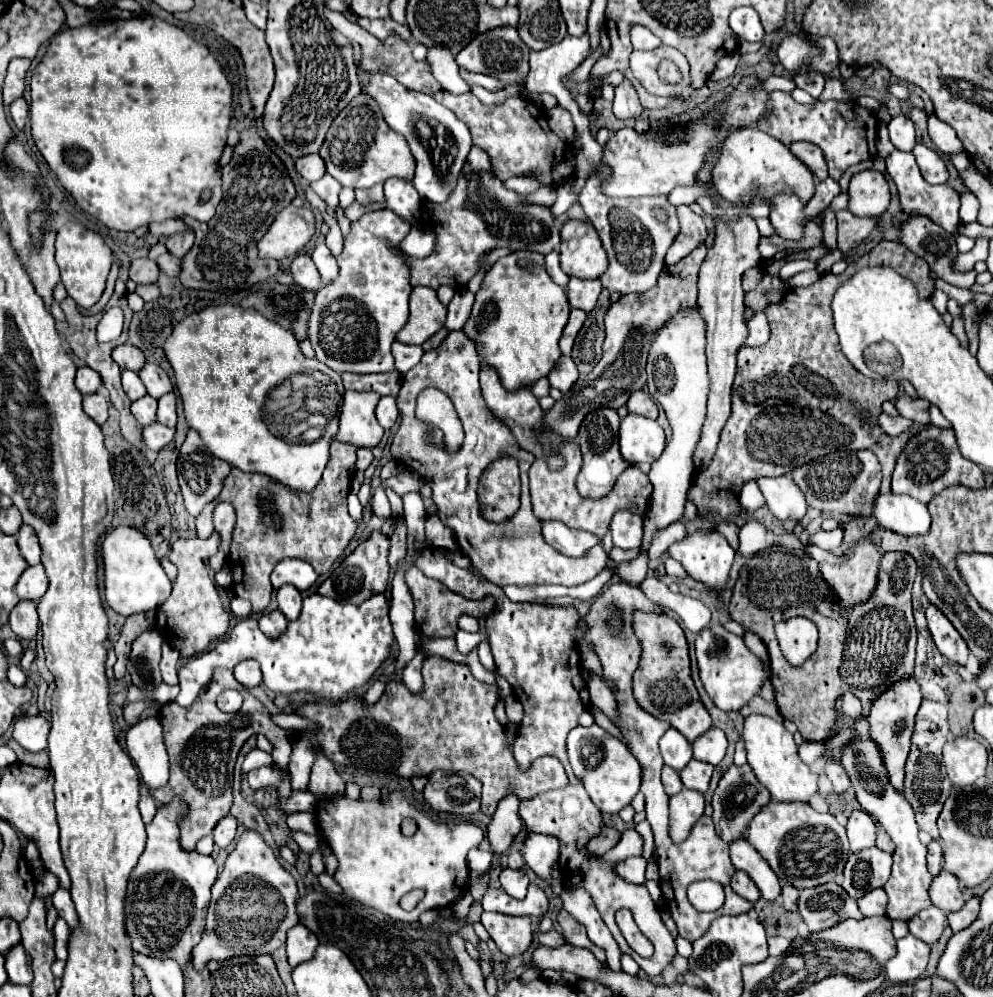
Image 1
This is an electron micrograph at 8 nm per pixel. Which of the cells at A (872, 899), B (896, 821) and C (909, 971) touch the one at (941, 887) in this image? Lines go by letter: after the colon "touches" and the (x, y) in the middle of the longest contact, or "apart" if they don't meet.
A: apart
B: touches (928, 892)
C: apart

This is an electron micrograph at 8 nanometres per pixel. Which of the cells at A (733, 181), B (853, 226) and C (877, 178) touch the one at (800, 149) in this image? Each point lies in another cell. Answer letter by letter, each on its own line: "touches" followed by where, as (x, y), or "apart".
A: touches (803, 163)
B: apart
C: apart

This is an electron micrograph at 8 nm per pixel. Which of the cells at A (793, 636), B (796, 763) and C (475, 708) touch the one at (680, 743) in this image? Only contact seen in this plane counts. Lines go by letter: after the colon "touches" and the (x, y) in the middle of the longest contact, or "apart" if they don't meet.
A: apart
B: apart
C: apart

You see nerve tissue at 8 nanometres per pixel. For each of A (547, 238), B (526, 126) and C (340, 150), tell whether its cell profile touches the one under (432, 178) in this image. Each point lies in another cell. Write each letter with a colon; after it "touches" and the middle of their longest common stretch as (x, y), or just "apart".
A: touches (456, 184)
B: touches (457, 116)
C: touches (394, 131)

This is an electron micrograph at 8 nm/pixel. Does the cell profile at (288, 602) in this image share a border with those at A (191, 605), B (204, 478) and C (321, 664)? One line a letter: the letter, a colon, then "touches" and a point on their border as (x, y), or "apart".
A: apart
B: apart
C: touches (300, 610)

